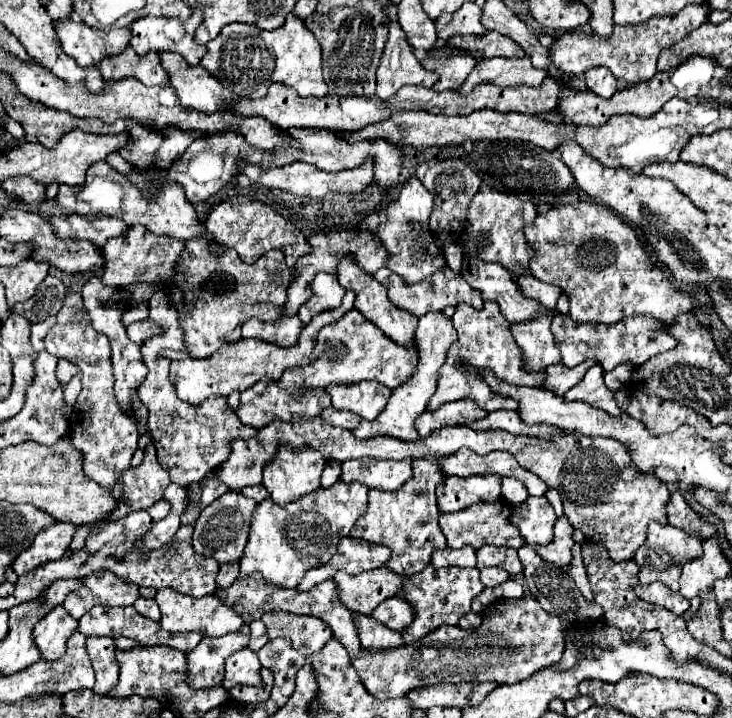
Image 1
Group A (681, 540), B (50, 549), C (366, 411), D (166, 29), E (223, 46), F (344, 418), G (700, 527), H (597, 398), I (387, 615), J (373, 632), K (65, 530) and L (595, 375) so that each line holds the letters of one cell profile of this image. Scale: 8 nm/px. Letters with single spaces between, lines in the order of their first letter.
A
B K
C
D
E
F
G
H L
I
J

